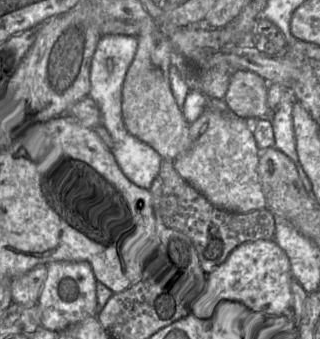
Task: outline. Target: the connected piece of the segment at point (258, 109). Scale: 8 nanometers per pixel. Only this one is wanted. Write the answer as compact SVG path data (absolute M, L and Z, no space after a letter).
M236 70L230 74L224 102L228 109L247 120L268 119L273 110L267 103L269 83L249 70Z

